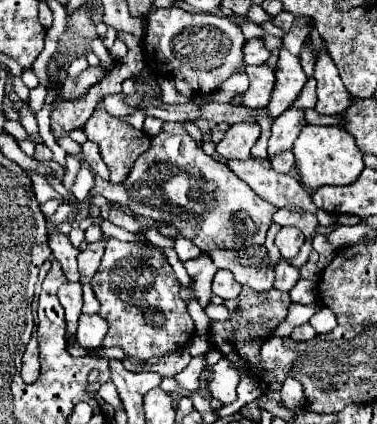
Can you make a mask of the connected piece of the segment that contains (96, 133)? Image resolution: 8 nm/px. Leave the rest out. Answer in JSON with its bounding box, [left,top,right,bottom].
[84,101,150,183]

